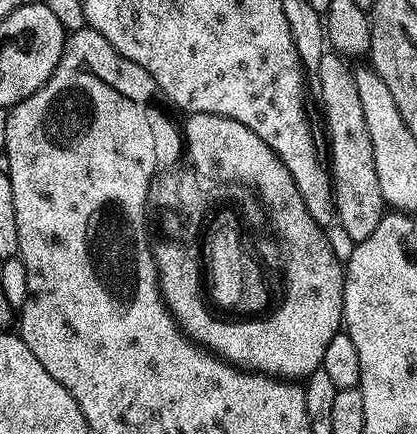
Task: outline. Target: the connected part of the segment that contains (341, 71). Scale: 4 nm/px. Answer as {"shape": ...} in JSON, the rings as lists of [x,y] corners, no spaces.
{"shape":[[[327,51],[323,55],[323,59],[319,62],[318,73],[315,76],[315,82],[317,82],[317,89],[321,92],[321,109],[325,112],[325,129],[329,132],[329,157],[327,153],[327,165],[331,170],[331,180],[333,182],[333,202],[337,208],[337,216],[335,218],[336,224],[343,227],[344,231],[350,235],[354,243],[367,239],[367,235],[371,235],[371,231],[375,231],[375,227],[379,227],[381,218],[386,216],[387,206],[383,195],[379,191],[379,181],[375,175],[375,161],[373,159],[373,152],[371,151],[371,135],[367,135],[367,123],[363,120],[363,107],[360,106],[359,100],[359,87],[355,87],[355,79],[353,78],[353,69],[350,62],[346,58],[334,51]]]}

